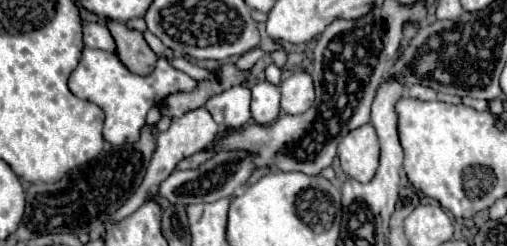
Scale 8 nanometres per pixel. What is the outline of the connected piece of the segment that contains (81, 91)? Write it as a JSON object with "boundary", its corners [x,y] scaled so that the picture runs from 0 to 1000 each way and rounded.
{"boundary":[[[183,195],[164,203],[160,252],[140,293],[140,317],[136,317],[136,366],[148,390],[172,398],[176,415],[191,423],[207,455],[203,561],[227,593],[274,569],[294,439],[321,423],[321,407],[333,382],[377,374],[385,358],[389,358],[389,325],[341,276],[325,228],[310,236],[306,276],[290,309],[274,309],[274,301],[262,301],[250,268],[243,268],[243,252],[231,236],[227,211],[203,211]]]}

